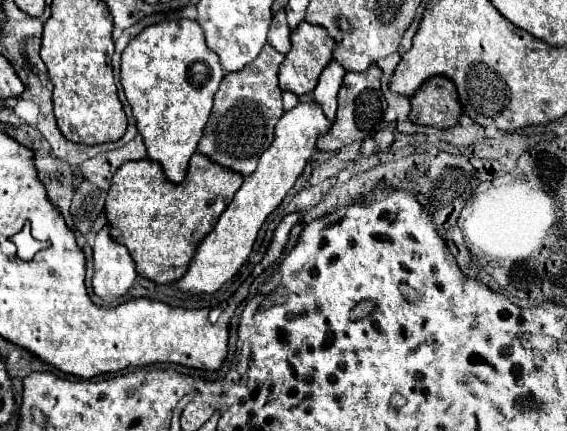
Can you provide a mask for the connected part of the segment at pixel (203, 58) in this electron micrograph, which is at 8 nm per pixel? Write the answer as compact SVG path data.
M160 21L142 29L122 53L122 75L126 99L138 121L148 157L158 161L172 183L182 183L188 161L196 153L212 101L224 69L206 43L198 21Z

